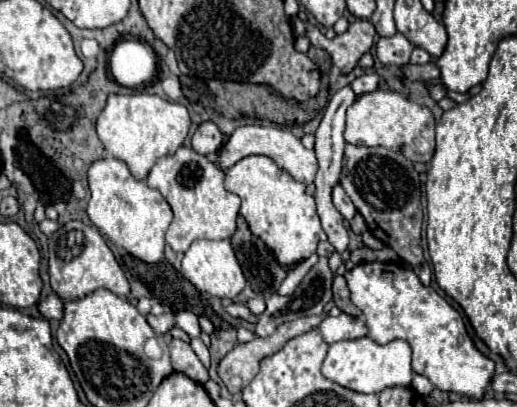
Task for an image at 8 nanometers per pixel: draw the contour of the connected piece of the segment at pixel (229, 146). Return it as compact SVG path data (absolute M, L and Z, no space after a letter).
M244 125L239 126L217 150L217 166L225 172L229 170L237 160L249 156L249 154L265 154L269 158L275 160L275 164L279 168L283 168L285 172L289 172L297 182L303 182L303 184L311 184L313 178L315 178L315 172L317 172L317 160L315 160L315 154L313 150L307 150L299 138L295 138L289 128L271 125Z

